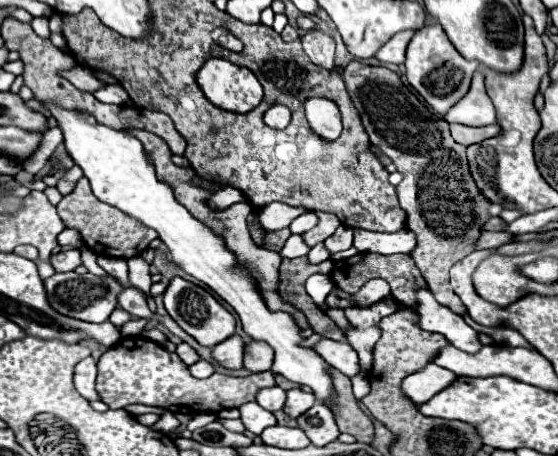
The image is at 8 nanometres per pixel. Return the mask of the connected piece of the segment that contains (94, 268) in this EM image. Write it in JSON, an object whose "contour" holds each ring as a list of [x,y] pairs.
{"contour":[[[88,247],[81,249],[82,265],[87,268],[88,272],[98,277],[104,277],[106,272],[96,263],[96,257],[97,253],[94,253],[92,249],[88,249]]]}

